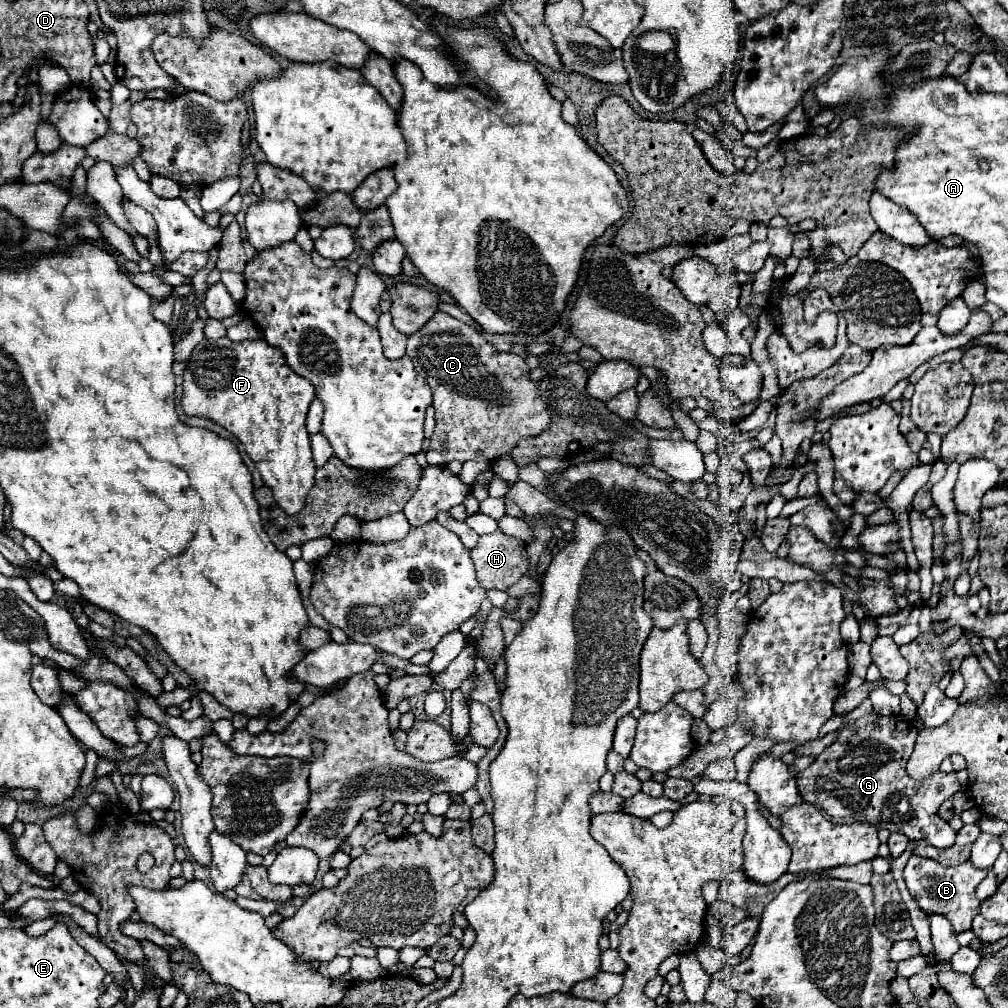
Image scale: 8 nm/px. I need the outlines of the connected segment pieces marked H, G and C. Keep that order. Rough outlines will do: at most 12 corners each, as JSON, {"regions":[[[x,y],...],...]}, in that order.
{"regions":[[[500,528],[472,548],[478,584],[506,590],[530,568],[526,544]],[[870,712],[806,770],[802,800],[836,824],[952,846],[936,812],[956,772],[920,782],[914,724]],[[436,312],[406,354],[434,396],[428,464],[550,424],[530,368]]]}

